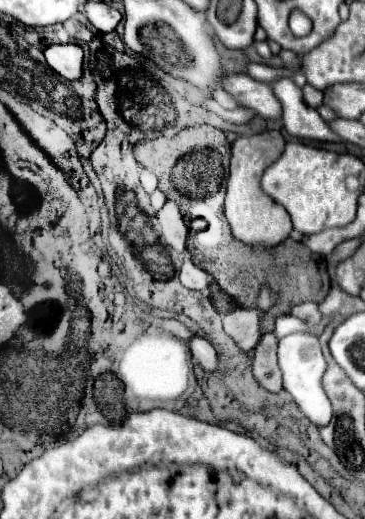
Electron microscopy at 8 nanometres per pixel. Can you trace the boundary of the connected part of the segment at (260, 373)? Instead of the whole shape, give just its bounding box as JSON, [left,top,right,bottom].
[253,333,281,391]

